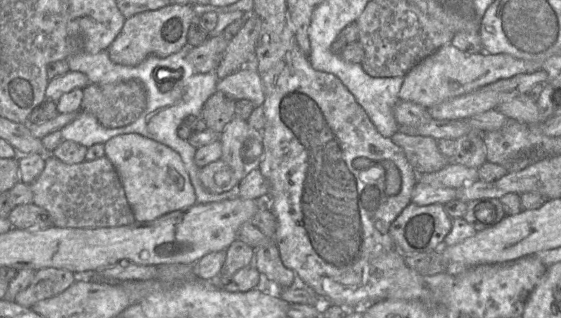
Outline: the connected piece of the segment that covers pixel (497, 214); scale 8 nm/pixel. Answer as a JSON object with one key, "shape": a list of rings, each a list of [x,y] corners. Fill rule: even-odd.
{"shape":[[[482,198],[467,203],[463,218],[479,232],[495,226],[505,217],[500,199]]]}

